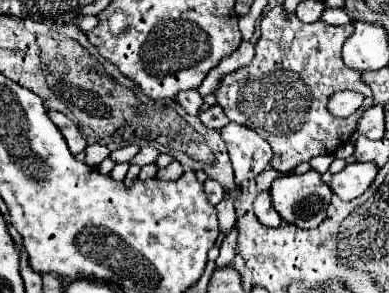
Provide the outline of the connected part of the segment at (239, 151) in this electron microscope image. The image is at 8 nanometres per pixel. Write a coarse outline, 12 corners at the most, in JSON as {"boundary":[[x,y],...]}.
{"boundary":[[252,128],[220,130],[236,184],[270,168],[272,148]]}

